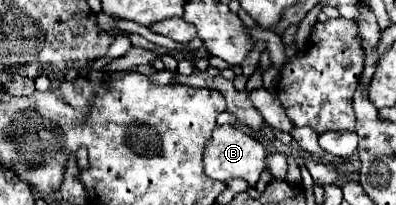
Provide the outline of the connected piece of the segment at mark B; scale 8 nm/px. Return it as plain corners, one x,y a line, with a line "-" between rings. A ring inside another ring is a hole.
217,126
211,140
203,152
203,170
213,180
229,180
229,178
245,178
249,186
255,186
261,172
265,168
265,148
255,138
241,132
237,126

